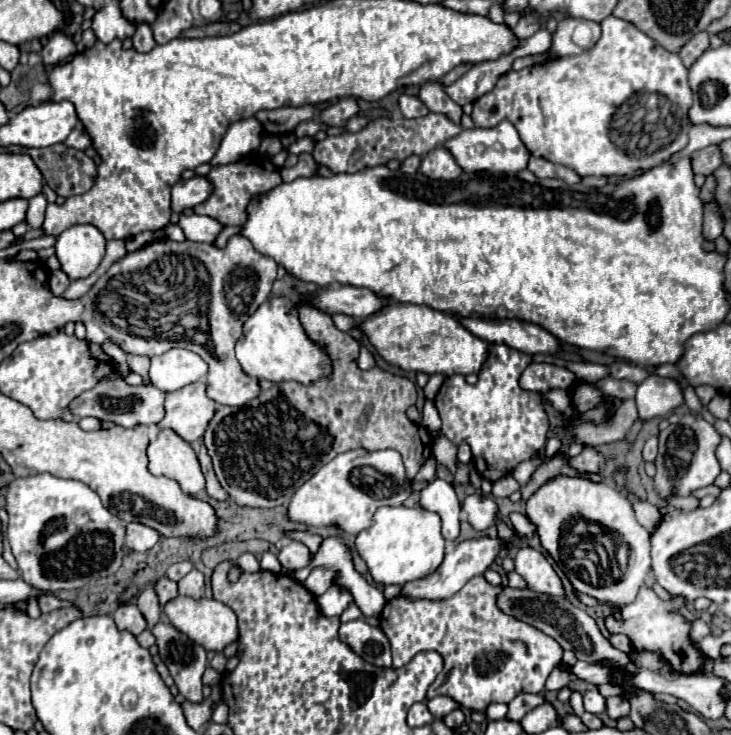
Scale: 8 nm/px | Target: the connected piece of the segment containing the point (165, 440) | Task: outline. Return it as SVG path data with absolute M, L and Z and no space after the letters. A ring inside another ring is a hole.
M159 429L147 447L149 471L175 479L189 495L199 495L205 489L205 477L201 473L193 447L171 429Z

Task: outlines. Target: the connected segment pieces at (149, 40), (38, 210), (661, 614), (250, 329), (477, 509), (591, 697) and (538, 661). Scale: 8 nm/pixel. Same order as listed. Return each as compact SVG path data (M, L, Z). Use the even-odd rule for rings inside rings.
M141 25L141 27L137 27L137 31L135 31L135 35L133 35L133 47L139 51L139 53L143 53L143 51L151 51L157 43L155 43L155 39L153 39L153 31L151 31L151 27L149 25Z
M43 193L35 195L29 201L29 211L27 211L27 225L29 229L39 229L43 223L43 215L45 215L45 207L47 207L47 197Z
M641 587L635 603L623 607L621 619L615 619L613 615L605 617L605 627L609 633L623 633L629 637L635 651L651 651L663 657L663 661L669 663L671 671L691 675L699 673L705 663L705 655L695 647L695 643L689 637L691 621L685 619L679 609L685 605L685 597L673 595L671 599L661 599L651 587Z
M287 295L267 299L243 323L243 333L237 339L235 353L243 371L257 379L267 379L275 383L299 381L303 385L313 385L333 375L333 361L327 347L309 339L303 325L299 323L295 309L291 309L291 301Z
M467 495L463 501L463 511L469 517L469 523L473 525L473 529L477 531L485 531L489 525L495 523L495 513L497 513L497 505L491 497L485 495Z
M595 687L589 689L589 691L583 695L583 699L585 699L585 711L595 713L595 715L599 715L599 713L605 711L605 697L603 697Z
M475 577L465 583L459 595L455 593L449 599L407 601L403 597L397 597L387 601L379 615L379 621L385 635L391 641L393 667L399 669L401 665L407 665L417 653L425 649L439 653L443 657L443 671L429 687L427 697L447 695L453 701L457 701L461 707L473 711L485 711L487 705L495 701L509 703L519 691L543 691L551 669L555 667L555 663L561 661L563 649L555 639L535 629L533 625L527 625L525 621L519 621L513 615L505 615L497 607L497 597L499 597L499 585L489 585L483 577Z

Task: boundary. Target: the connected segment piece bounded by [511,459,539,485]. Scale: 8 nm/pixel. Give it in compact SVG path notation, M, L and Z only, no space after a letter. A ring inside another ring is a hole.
M527 459L527 461L521 461L511 473L513 473L513 477L517 477L519 483L523 485L523 483L527 483L527 479L533 475L533 471L537 469L537 465L539 465L537 459Z

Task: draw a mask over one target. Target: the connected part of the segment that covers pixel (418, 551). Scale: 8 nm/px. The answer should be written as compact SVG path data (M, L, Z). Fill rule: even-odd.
M379 507L375 513L375 525L357 535L357 551L365 559L375 583L403 585L423 579L437 571L445 559L441 519L439 515L425 509Z

